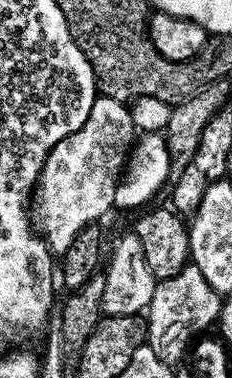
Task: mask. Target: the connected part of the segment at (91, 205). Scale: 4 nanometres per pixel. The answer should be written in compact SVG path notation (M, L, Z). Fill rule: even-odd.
M98 96L83 127L68 135L65 142L55 144L37 177L35 200L31 205L36 232L45 238L50 253L65 253L67 247L75 243L79 231L88 225L97 225L100 217L114 208L115 187L134 141L130 106L123 101ZM77 157L101 157L101 185L89 185L88 179L81 177L81 161Z

